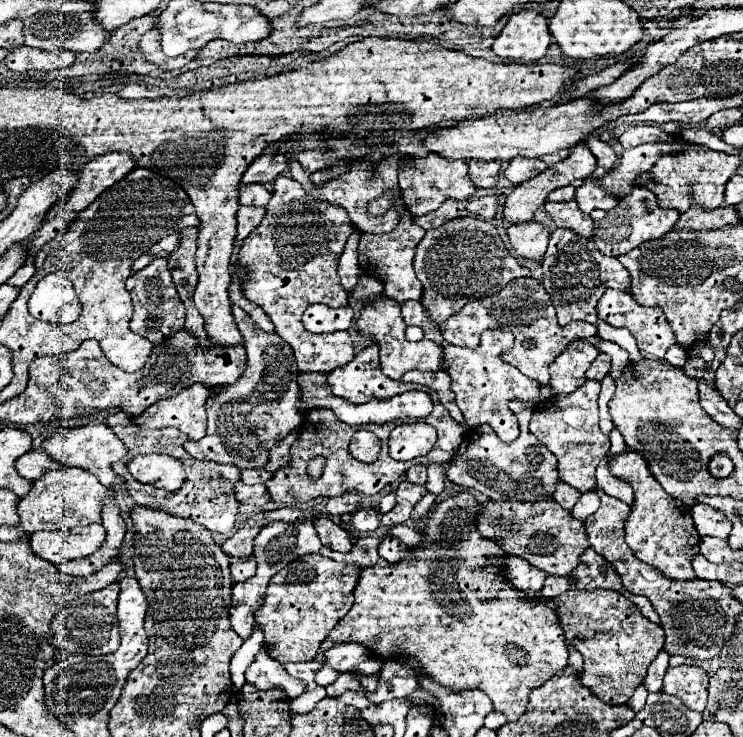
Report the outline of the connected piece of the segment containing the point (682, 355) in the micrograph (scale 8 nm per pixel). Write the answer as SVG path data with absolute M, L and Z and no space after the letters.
M672 345L672 347L668 349L668 353L666 353L666 361L668 361L670 365L684 367L684 363L686 363L686 351L682 351L680 345Z

